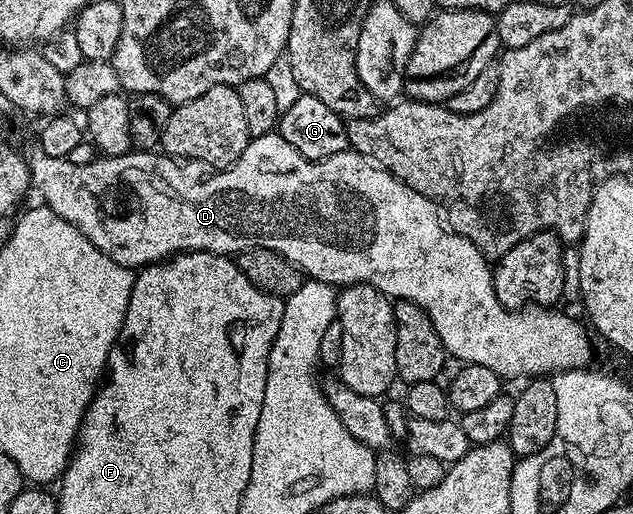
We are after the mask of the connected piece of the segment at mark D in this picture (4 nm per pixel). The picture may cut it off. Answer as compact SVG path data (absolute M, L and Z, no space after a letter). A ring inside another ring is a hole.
M275 131L268 135L251 137L240 159L236 159L231 165L218 168L205 165L203 161L171 157L162 151L129 151L118 157L102 155L90 165L74 165L65 157L49 157L44 155L44 151L40 148L31 149L31 153L28 153L30 180L36 193L38 189L39 195L46 200L43 201L45 208L56 211L56 215L60 215L68 223L75 225L101 253L108 255L126 269L138 271L147 265L165 261L180 253L237 255L245 249L268 248L290 261L311 281L323 281L335 287L345 287L354 285L358 281L365 281L367 285L376 287L391 299L416 303L428 315L428 319L432 319L432 327L436 327L436 335L440 335L442 345L451 358L459 357L459 362L488 367L488 371L496 371L496 375L503 379L509 379L509 377L534 379L539 375L554 375L550 373L558 373L561 369L582 369L590 361L591 334L585 324L582 326L576 318L569 317L566 313L557 313L559 310L554 307L528 305L520 309L506 309L502 306L500 299L496 299L494 274L488 264L488 258L468 238L461 237L459 233L455 233L453 229L444 224L444 217L439 206L424 195L420 195L420 191L412 191L412 187L405 185L399 177L392 176L372 159L355 153L351 148L336 155L328 155L328 159L309 161L307 157L300 155L300 151L296 151L296 147L292 147L292 143L288 143Z

